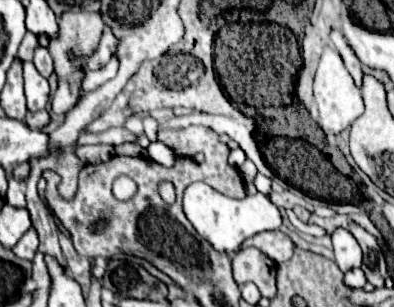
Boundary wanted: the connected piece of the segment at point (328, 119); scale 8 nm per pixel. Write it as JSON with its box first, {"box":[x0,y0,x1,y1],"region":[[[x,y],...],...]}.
{"box":[314,46,364,136],"region":[[[326,46],[322,52],[322,58],[316,70],[316,78],[314,78],[314,98],[316,98],[316,106],[320,112],[320,124],[328,136],[342,132],[362,114],[362,108],[364,108],[362,94],[358,86],[354,84],[352,76],[348,74],[340,54],[332,46]]]}

